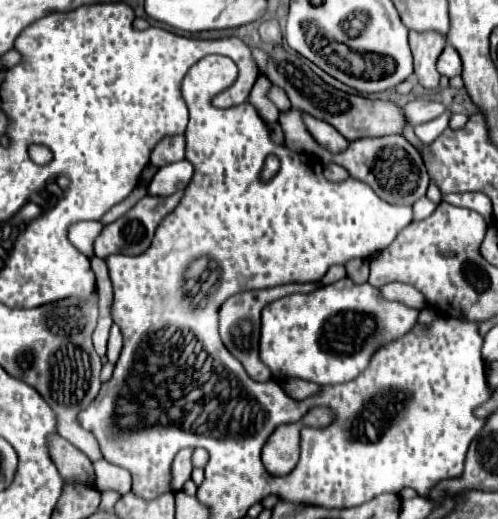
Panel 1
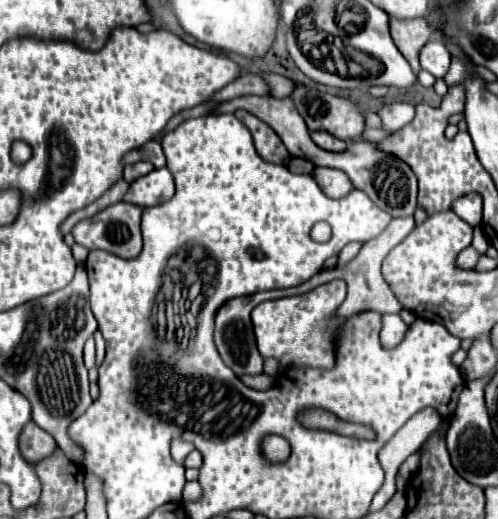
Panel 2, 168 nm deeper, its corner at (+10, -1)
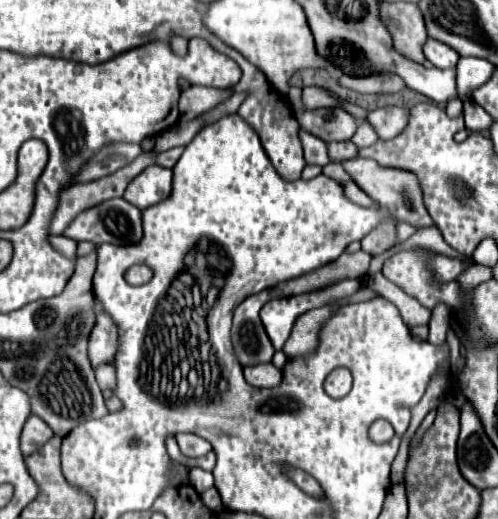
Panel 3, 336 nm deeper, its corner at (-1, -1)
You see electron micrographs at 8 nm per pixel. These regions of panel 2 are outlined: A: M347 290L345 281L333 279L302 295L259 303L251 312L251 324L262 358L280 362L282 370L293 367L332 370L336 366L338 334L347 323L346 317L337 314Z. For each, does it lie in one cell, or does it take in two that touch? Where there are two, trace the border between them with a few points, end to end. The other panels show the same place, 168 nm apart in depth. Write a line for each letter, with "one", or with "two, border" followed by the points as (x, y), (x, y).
A: one

